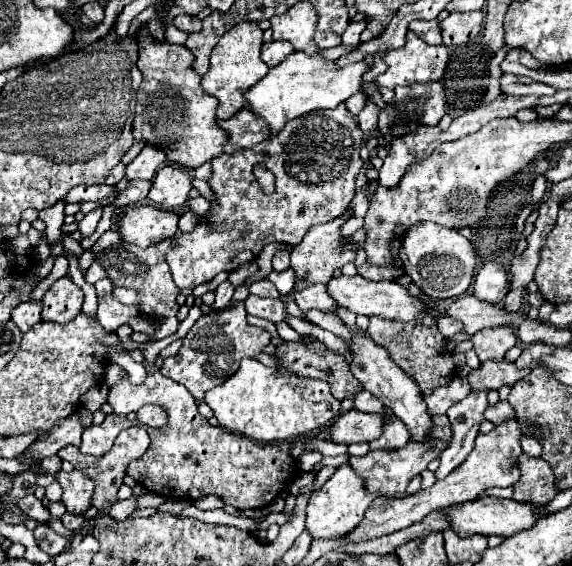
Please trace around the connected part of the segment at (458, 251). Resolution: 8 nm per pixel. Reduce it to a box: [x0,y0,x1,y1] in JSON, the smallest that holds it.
[400,223,476,299]

